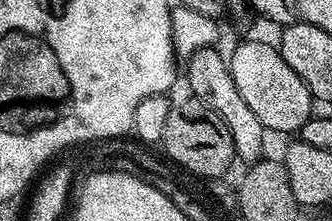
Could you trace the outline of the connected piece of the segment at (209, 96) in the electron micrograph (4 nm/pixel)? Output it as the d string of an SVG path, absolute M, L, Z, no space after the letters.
M213 46L200 49L192 54L188 59L190 66L187 70L185 67L184 76L190 79L190 88L194 91L191 92L193 99L202 100L212 110L216 110L216 114L220 114L220 118L224 118L224 126L228 126L228 130L232 134L235 157L239 161L257 162L264 156L264 152L262 152L262 135L264 135L262 123L260 118L256 118L256 114L252 114L248 102L244 102L240 90L236 90L236 82L232 82L227 57L221 56L217 50L218 48Z

